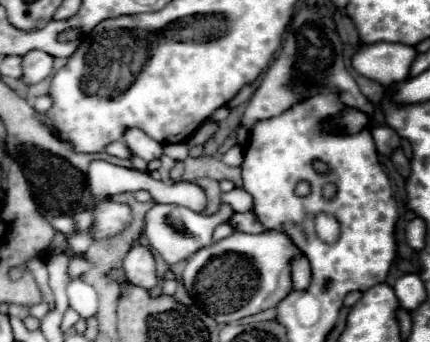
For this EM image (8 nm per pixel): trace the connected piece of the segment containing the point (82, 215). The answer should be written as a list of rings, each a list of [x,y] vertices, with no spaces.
[[[103,199],[101,203],[97,203],[95,211],[79,211],[73,215],[79,223],[79,231],[87,231],[87,227],[91,223],[95,223],[97,227],[97,235],[95,239],[103,239],[103,237],[109,237],[117,231],[121,231],[129,221],[131,221],[131,213],[129,213],[129,207],[127,205],[121,205],[121,203],[113,203],[111,199]]]

